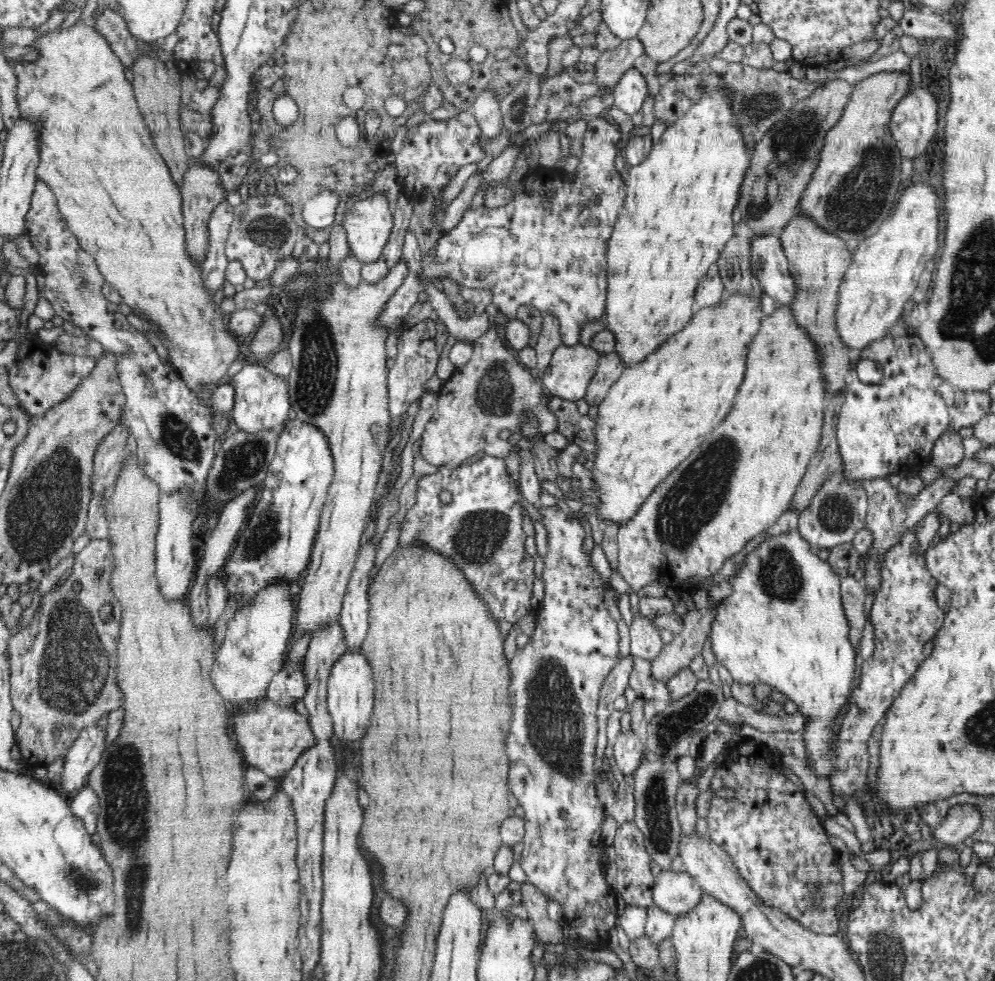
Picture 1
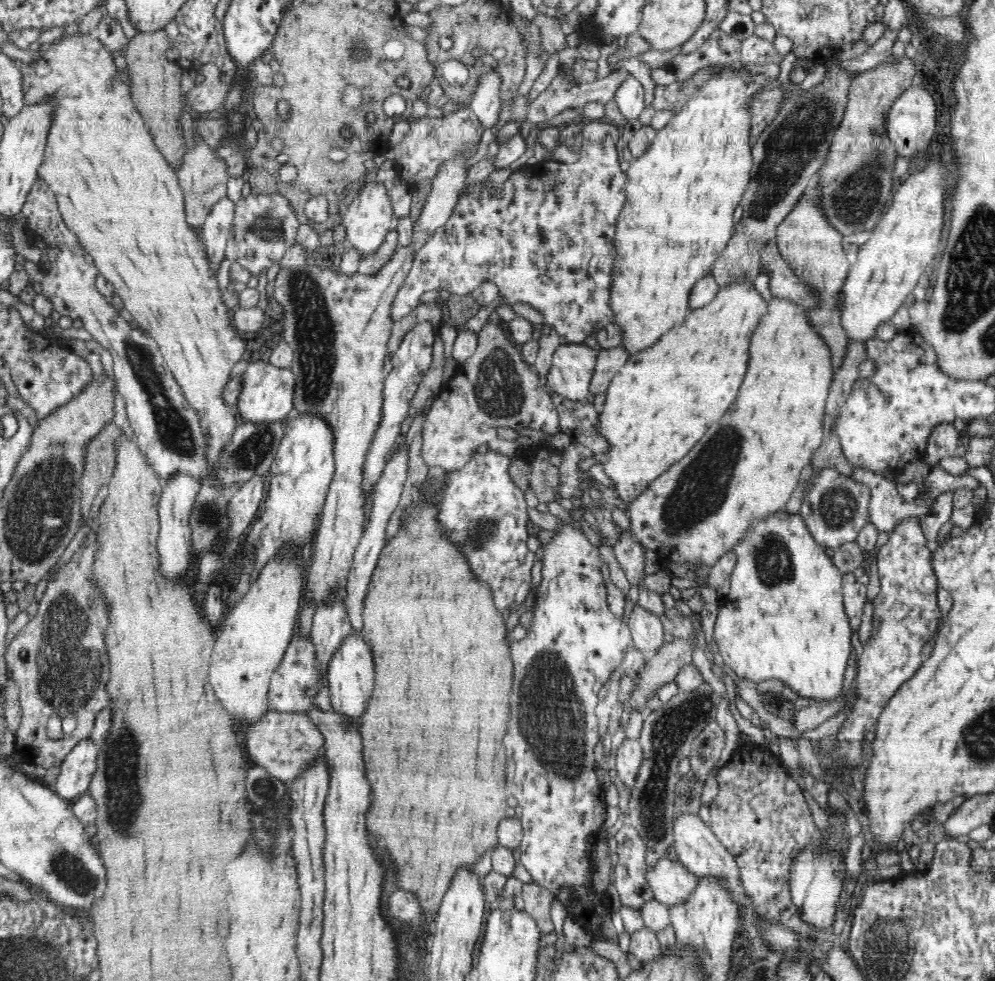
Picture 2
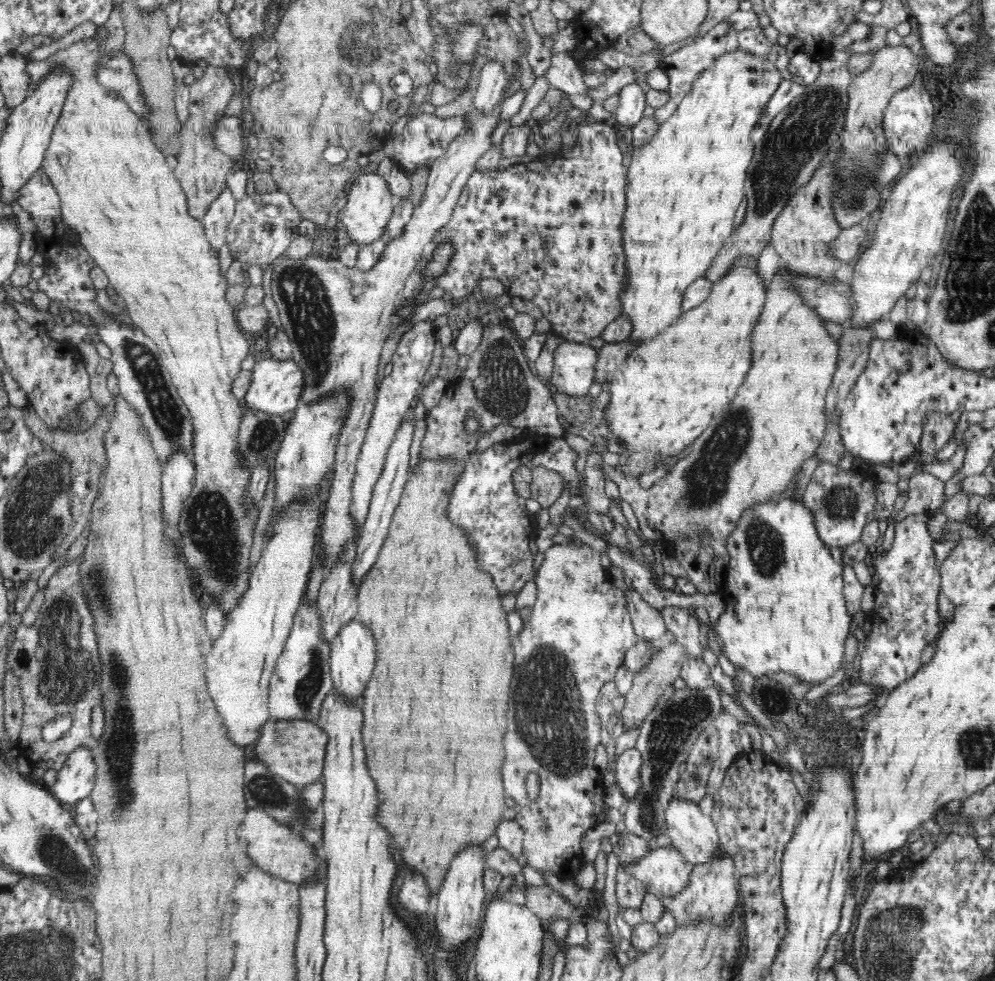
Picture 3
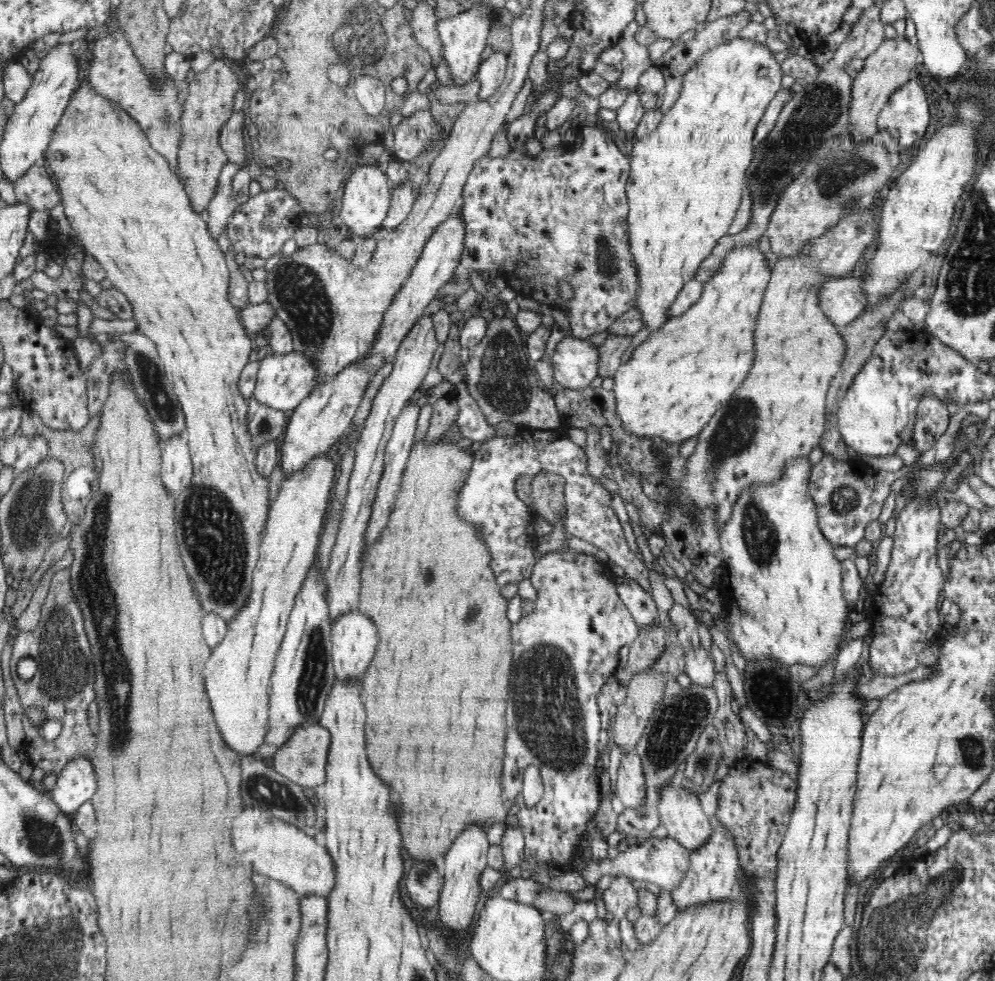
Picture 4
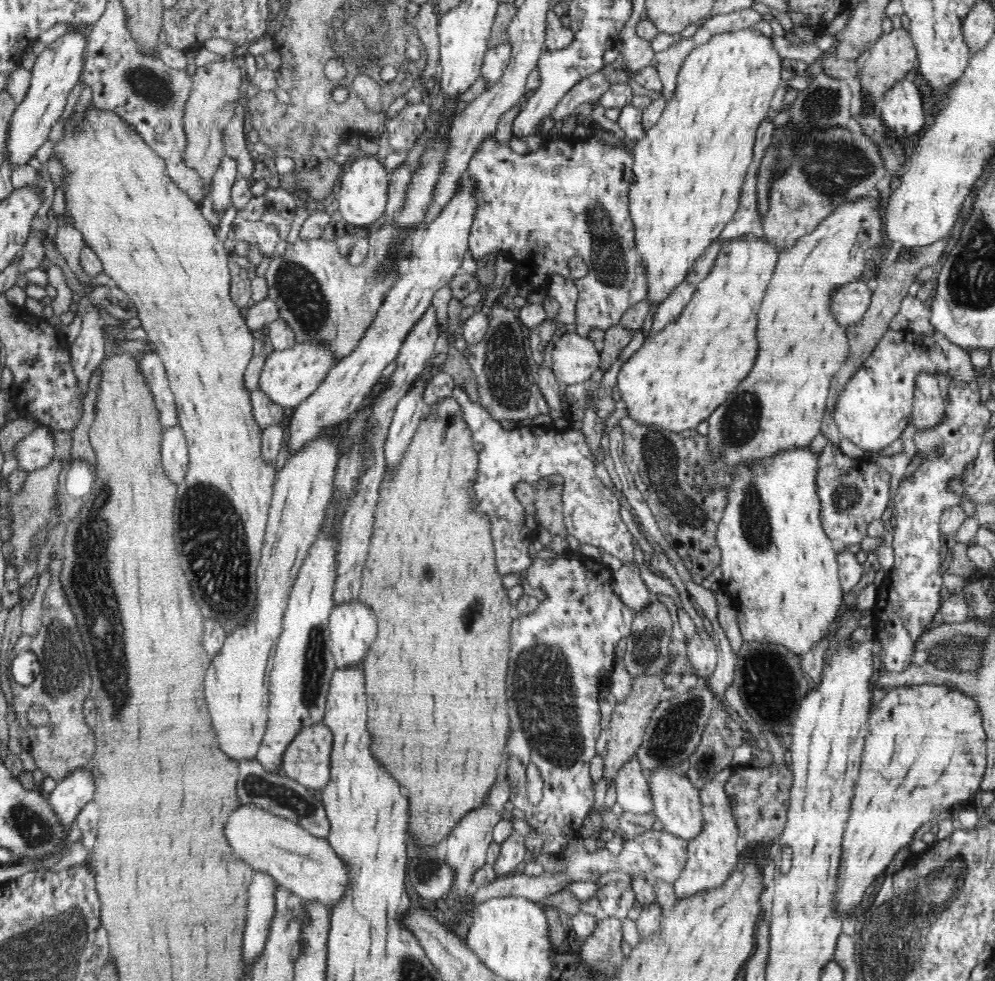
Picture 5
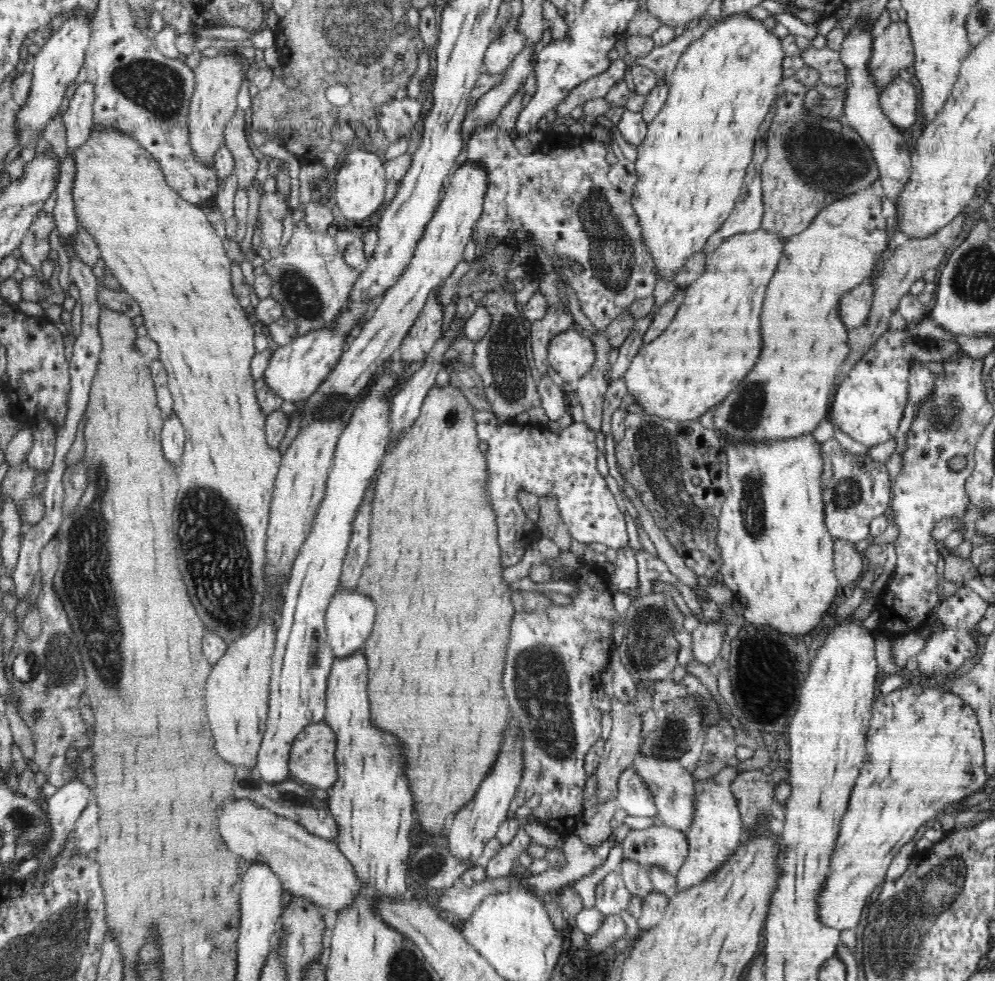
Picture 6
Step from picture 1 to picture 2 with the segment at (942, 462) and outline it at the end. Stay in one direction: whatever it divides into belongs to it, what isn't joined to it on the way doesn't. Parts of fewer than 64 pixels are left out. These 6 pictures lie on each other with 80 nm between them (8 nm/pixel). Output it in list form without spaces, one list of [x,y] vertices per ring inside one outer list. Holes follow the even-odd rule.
[[[952,423],[934,425],[927,438],[922,462],[936,466],[940,459],[958,457],[958,434]]]

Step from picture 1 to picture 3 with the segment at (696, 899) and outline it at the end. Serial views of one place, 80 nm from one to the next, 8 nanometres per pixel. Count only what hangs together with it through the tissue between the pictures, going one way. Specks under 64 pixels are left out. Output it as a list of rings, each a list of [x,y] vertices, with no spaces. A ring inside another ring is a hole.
[[[670,845],[648,851],[639,861],[628,863],[623,871],[643,882],[653,895],[674,896],[689,883],[692,869],[680,851]]]

